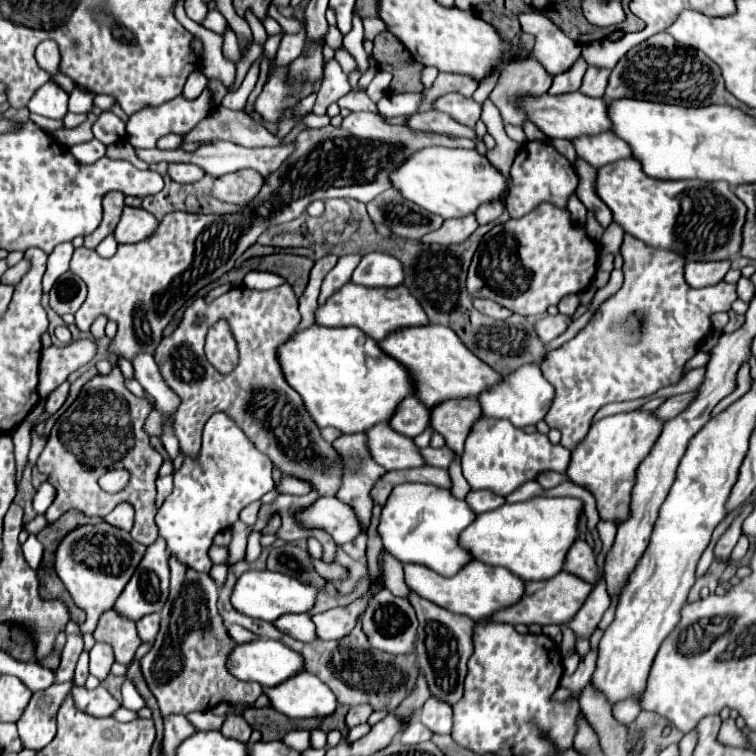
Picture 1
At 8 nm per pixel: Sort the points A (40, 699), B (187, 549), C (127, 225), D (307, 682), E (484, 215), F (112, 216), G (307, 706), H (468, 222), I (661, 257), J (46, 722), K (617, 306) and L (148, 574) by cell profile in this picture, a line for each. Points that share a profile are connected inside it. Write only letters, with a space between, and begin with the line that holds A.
A J
B
C
D G
E
F
H
I K
L

